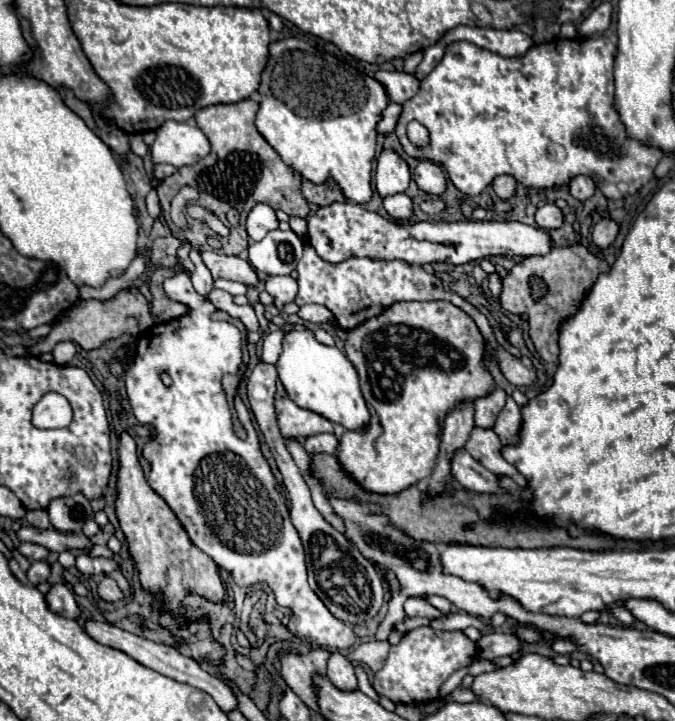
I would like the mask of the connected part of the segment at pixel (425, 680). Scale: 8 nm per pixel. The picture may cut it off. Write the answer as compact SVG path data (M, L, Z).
M430 626L414 628L402 636L402 640L390 646L388 658L382 670L374 676L374 690L380 696L390 698L392 702L402 704L420 704L434 698L440 698L438 690L442 682L448 680L458 668L466 668L472 664L476 656L476 644L464 632L442 632Z

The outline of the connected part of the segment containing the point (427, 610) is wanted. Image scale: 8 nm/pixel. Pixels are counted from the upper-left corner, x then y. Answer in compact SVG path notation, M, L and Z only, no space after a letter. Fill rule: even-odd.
M408 598L404 602L404 612L406 612L406 616L424 616L428 620L442 616L434 606L430 606L426 600L420 600L420 598Z

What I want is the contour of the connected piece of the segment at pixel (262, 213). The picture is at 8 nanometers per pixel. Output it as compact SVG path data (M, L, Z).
M256 204L250 210L246 230L252 240L262 240L270 230L276 230L276 228L278 228L278 218L268 204Z

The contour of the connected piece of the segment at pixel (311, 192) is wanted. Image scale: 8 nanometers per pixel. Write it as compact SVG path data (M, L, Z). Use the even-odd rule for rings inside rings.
M308 180L302 182L302 194L308 202L316 206L328 206L334 202L346 202L340 186L334 180L328 180L324 184L312 184Z

